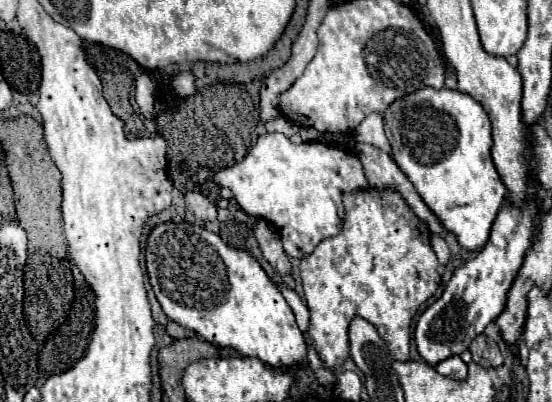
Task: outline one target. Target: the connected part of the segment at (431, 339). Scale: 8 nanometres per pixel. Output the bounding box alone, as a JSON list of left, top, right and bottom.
[414,203,534,367]

